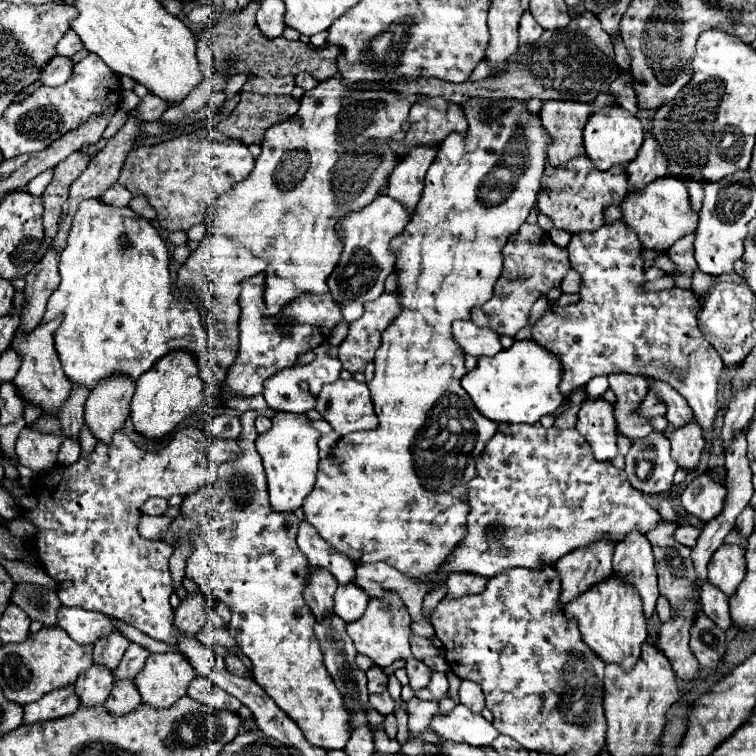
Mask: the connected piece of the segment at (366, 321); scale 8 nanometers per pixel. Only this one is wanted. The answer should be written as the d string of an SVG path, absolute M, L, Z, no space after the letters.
M399 290L383 292L377 300L365 304L365 314L349 324L349 334L339 346L339 360L349 372L363 372L373 362L375 350L381 344L381 332L401 312Z

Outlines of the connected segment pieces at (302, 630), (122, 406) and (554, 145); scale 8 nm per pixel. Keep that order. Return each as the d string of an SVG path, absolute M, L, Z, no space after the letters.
M257 412L241 414L243 432L239 436L239 446L243 450L243 456L235 462L221 464L215 484L209 484L183 500L181 514L175 518L171 534L163 536L163 540L175 544L179 538L191 536L195 552L189 556L185 572L211 600L219 600L229 606L229 634L235 638L241 652L253 662L255 682L289 718L297 722L297 726L313 746L335 750L343 748L349 740L349 712L343 706L343 698L335 688L329 672L325 670L323 656L313 634L315 618L311 608L307 608L303 600L303 584L309 562L303 552L299 552L299 546L295 542L299 520L293 512L271 512L263 462L259 460L259 454L255 450L257 430L253 422L257 416Z
M109 376L107 380L99 380L99 384L95 384L93 392L89 394L87 402L85 402L85 424L89 426L89 430L93 432L95 438L103 440L103 442L111 442L111 436L117 428L121 428L125 424L125 420L129 418L131 412L131 398L135 392L135 382L129 376Z
M543 102L539 112L541 124L551 134L553 142L549 146L549 164L561 166L583 154L583 128L591 116L589 104L579 102Z

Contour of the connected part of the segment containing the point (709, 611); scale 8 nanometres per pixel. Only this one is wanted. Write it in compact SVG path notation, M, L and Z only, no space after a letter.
M705 582L701 586L701 608L703 612L723 630L731 628L731 618L729 618L729 598L719 592L711 582Z

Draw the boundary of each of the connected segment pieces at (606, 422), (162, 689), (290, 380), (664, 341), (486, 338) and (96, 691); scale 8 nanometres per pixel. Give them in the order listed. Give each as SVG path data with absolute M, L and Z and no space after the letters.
M585 398L579 408L579 422L577 432L593 448L597 460L607 462L617 456L617 430L615 430L615 416L613 404L603 398Z
M165 652L165 654L151 654L147 658L143 670L139 672L139 676L135 676L135 684L145 704L151 704L155 708L167 708L173 702L177 702L181 696L187 694L187 688L195 676L197 676L195 668L183 654Z
M293 366L277 372L265 382L263 398L279 412L307 412L315 408L316 397L299 387L303 368Z
M621 220L613 226L603 226L595 232L573 234L569 242L569 260L571 266L581 274L581 300L573 306L551 308L547 310L533 326L533 340L549 348L561 358L563 380L561 392L569 396L571 390L585 386L593 376L611 374L611 372L629 372L645 378L659 378L669 382L691 406L695 418L703 426L705 438L713 442L713 458L709 468L715 472L715 478L725 480L725 464L721 458L721 438L713 434L713 424L717 416L717 380L723 370L721 356L717 350L701 336L697 326L699 298L691 290L671 288L661 292L645 292L643 286L643 258L641 242L635 232L631 232Z
M471 320L455 322L453 324L453 338L463 348L463 354L469 354L475 358L495 356L501 350L499 334L495 334L489 328L481 328L481 326L473 324Z
M87 668L87 672L79 674L79 680L75 682L77 694L81 698L81 704L85 706L95 706L103 704L111 692L113 684L113 670L107 672L107 668Z

